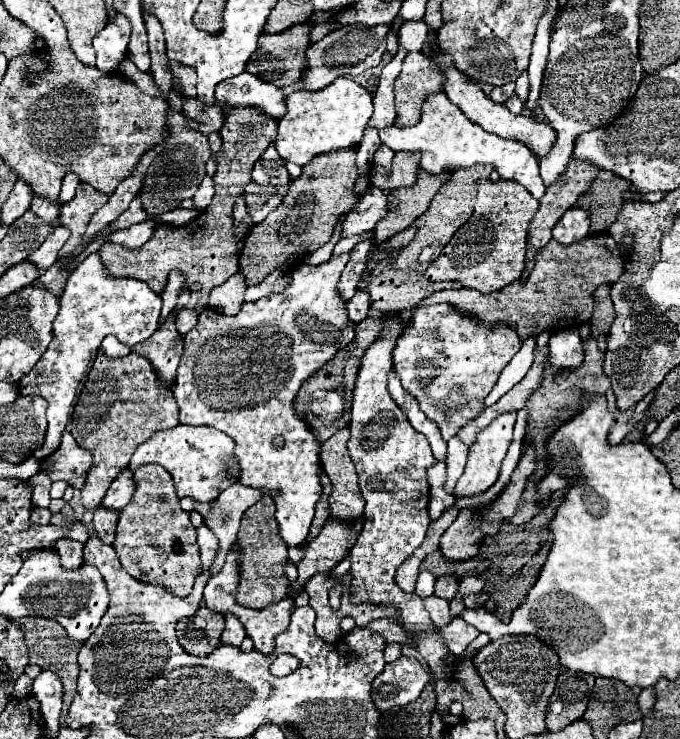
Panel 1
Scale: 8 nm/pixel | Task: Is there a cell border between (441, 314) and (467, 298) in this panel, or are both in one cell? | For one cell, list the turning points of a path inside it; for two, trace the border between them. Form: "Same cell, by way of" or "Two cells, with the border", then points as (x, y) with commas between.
Two cells, with the border (415, 307), (422, 308), (422, 306), (430, 307), (432, 304), (448, 303), (462, 316), (477, 318), (477, 321), (491, 327), (503, 324), (513, 329)

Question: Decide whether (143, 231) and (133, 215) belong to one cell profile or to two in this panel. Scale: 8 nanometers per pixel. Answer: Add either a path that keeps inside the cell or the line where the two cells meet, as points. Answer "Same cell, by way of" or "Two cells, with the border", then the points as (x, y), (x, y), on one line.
Two cells, with the border (104, 236), (111, 233), (111, 231), (127, 229), (127, 227), (131, 227), (135, 223), (143, 223), (143, 221), (150, 218)

